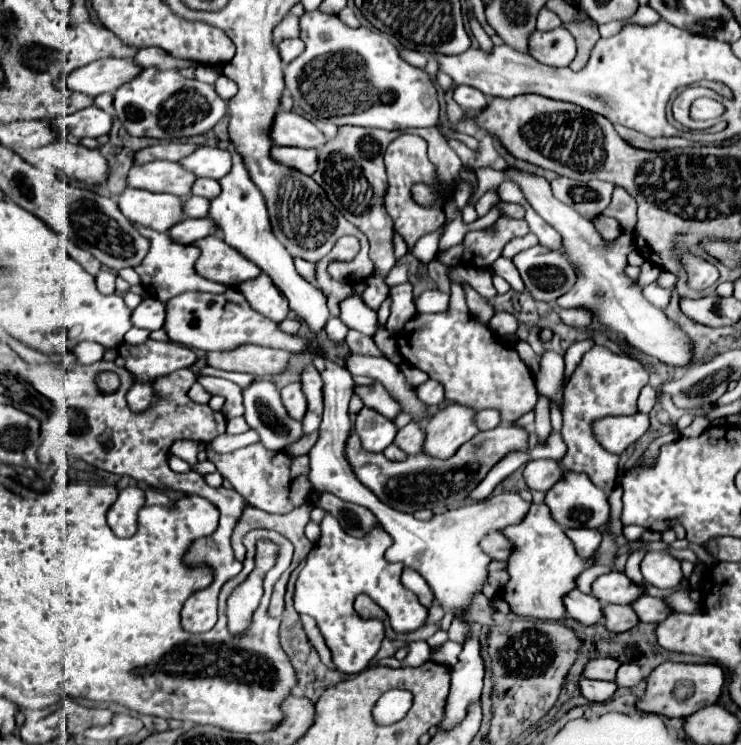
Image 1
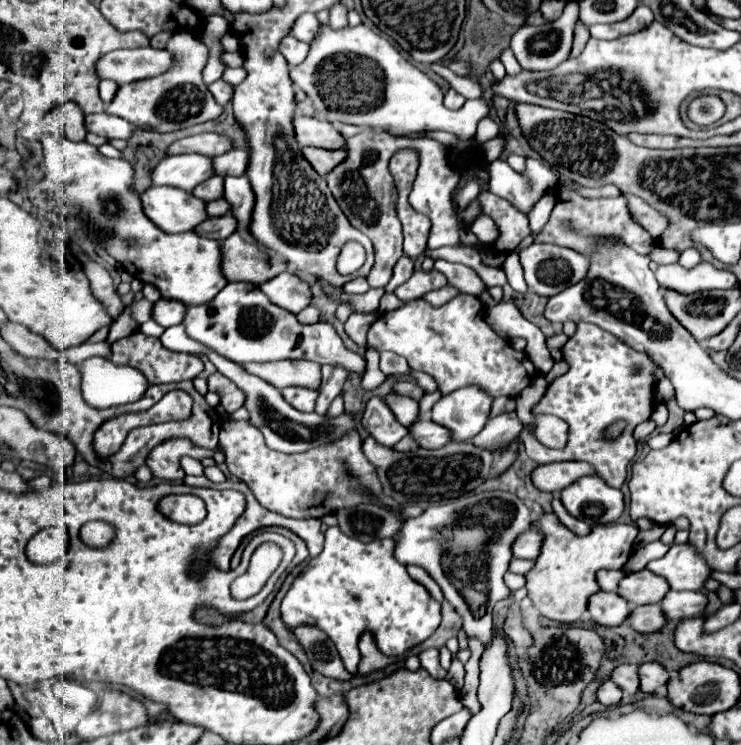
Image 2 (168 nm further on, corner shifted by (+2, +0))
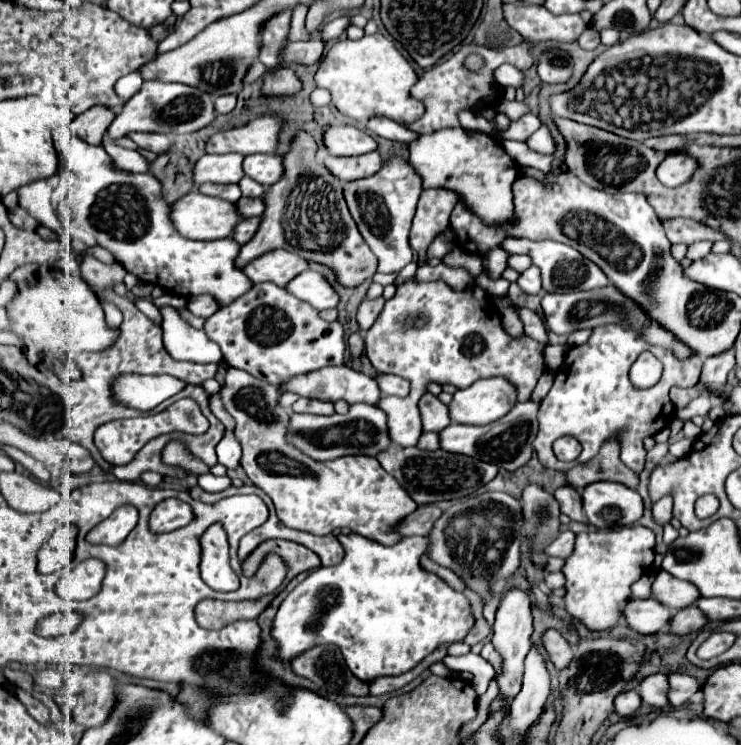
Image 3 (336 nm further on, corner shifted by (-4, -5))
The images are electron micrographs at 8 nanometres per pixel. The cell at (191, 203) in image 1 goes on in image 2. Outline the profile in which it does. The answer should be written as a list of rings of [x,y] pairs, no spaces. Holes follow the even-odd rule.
[[[223,198],[213,200],[213,202],[207,204],[209,216],[225,216],[229,210],[231,210],[231,204],[227,204],[227,200],[223,200]]]

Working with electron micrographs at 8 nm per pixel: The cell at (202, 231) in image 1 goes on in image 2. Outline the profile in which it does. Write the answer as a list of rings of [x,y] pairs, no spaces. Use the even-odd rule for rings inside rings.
[[[225,214],[225,216],[219,216],[219,218],[209,218],[203,224],[199,224],[195,228],[195,232],[199,236],[223,242],[227,236],[231,236],[235,232],[235,216]]]

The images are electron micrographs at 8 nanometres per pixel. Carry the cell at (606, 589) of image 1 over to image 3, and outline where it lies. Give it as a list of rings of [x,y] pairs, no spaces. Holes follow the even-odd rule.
[[[663,569],[657,571],[655,581],[651,585],[651,595],[655,601],[665,605],[671,611],[683,609],[693,605],[693,601],[699,597],[697,587],[689,581],[679,581],[673,575],[665,573]]]

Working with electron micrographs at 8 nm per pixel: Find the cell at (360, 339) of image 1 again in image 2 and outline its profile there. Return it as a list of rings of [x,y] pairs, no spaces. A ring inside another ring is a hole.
[[[355,312],[349,316],[349,320],[345,322],[345,332],[349,334],[349,338],[357,344],[357,346],[365,346],[365,336],[367,336],[367,330],[369,326],[375,322],[377,314],[371,312],[371,314],[361,314],[361,312]]]

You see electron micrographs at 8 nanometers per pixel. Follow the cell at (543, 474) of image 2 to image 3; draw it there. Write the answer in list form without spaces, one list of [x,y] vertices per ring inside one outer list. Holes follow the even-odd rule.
[[[617,437],[607,439],[597,457],[593,457],[583,465],[575,465],[565,473],[567,485],[571,485],[573,489],[583,489],[585,485],[595,481],[615,481],[635,489],[639,483],[639,477],[621,463],[619,451],[621,447]]]

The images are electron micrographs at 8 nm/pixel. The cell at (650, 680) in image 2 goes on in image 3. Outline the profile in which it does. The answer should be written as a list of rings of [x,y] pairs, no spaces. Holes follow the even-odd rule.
[[[669,673],[667,681],[669,681],[669,693],[667,693],[669,705],[683,705],[685,701],[689,701],[693,693],[701,689],[701,683],[697,679],[681,673]]]

